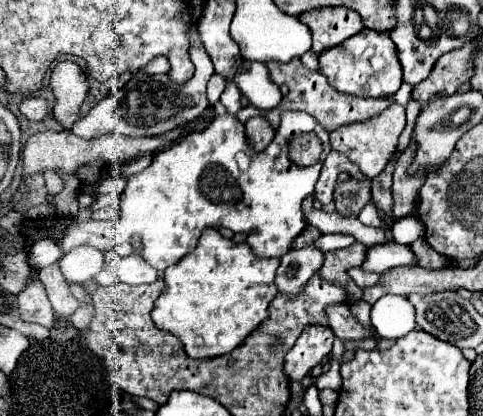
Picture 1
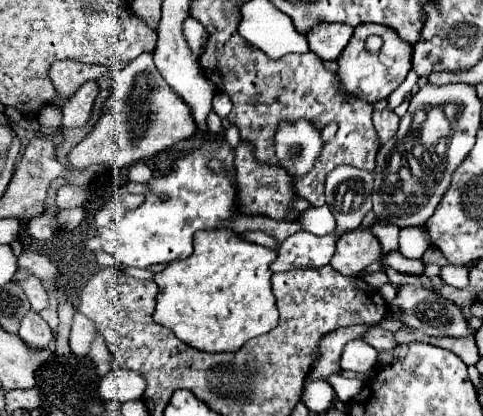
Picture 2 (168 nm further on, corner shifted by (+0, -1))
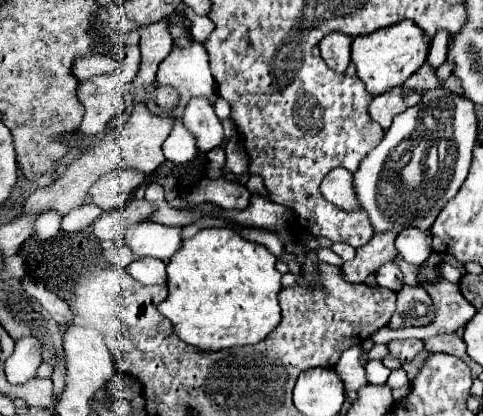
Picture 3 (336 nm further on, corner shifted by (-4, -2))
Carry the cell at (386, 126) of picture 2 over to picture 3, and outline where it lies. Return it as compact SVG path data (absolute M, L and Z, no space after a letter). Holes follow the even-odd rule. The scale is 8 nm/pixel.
M395 86L389 92L373 96L368 109L369 114L375 122L381 124L383 130L387 130L393 118L409 106L415 106L423 98L423 94L423 90L403 90L401 86Z

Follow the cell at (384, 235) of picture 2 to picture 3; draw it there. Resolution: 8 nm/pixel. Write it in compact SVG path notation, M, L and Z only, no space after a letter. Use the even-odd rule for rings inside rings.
M403 286L397 294L397 308L387 322L387 328L421 326L433 320L433 300L421 286Z

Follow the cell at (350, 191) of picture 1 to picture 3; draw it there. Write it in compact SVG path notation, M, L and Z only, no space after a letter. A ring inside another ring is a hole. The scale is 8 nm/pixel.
M335 168L331 170L325 180L321 182L321 192L325 196L325 200L329 200L331 204L335 204L341 210L357 210L357 198L353 196L353 188L351 188L351 172L345 172L343 168Z

